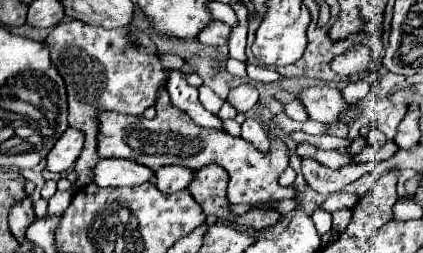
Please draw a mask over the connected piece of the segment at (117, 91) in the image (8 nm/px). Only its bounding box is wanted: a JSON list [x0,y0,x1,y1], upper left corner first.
[46,21,168,187]

